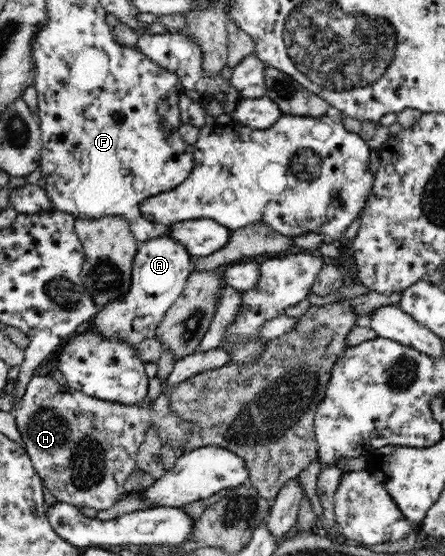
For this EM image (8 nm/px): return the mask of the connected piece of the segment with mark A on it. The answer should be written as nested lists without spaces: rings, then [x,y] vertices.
[[[162,236],[144,244],[140,243],[132,265],[132,281],[129,292],[120,299],[113,299],[99,308],[91,320],[83,326],[95,336],[113,341],[117,339],[133,347],[136,351],[145,339],[153,335],[163,321],[165,312],[185,289],[188,278],[194,270],[194,259],[187,249],[167,236]]]

